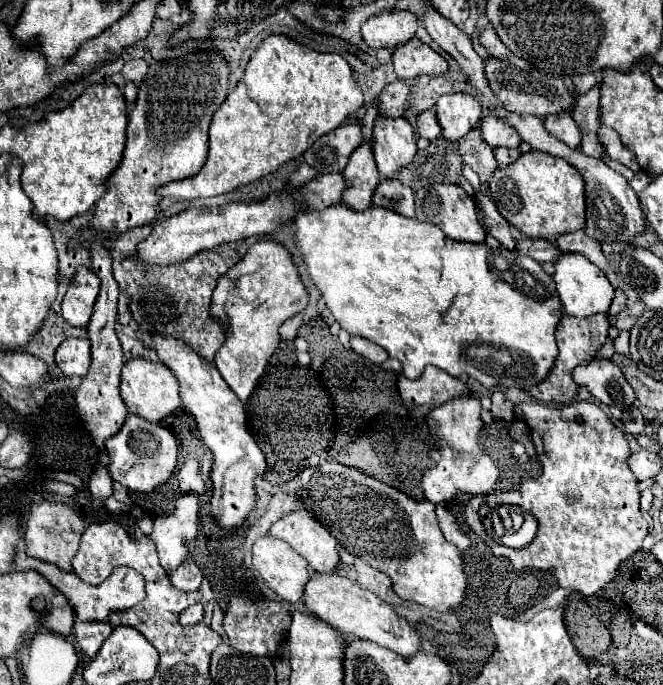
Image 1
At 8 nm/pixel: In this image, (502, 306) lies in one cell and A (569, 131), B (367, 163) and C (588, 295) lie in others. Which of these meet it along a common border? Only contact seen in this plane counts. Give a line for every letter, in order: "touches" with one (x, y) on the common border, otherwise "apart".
A: apart
B: touches (354, 208)
C: touches (557, 293)

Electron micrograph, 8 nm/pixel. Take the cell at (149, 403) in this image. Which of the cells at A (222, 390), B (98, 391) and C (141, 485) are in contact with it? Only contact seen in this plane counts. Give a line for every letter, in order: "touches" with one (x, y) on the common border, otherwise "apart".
A: touches (173, 376)
B: touches (119, 389)
C: touches (143, 417)

